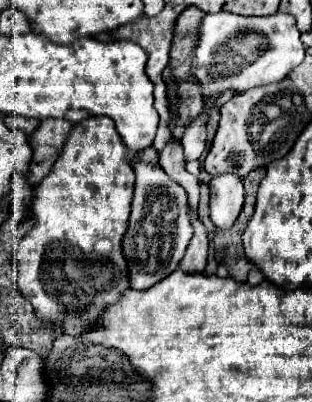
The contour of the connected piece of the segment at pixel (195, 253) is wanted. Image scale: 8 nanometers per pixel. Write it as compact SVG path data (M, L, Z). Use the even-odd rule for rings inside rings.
M191 215L191 225L195 229L193 239L187 247L187 253L179 265L181 271L185 273L203 273L207 265L207 253L209 253L209 239L207 239L207 229L203 223Z

